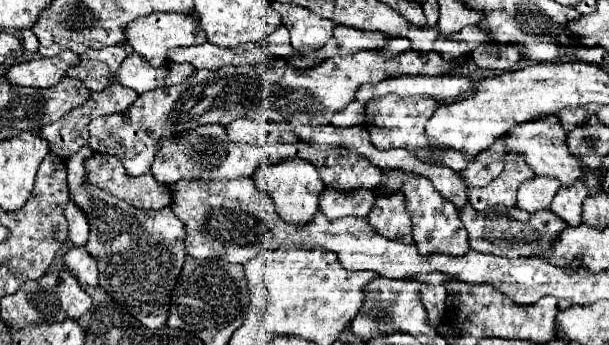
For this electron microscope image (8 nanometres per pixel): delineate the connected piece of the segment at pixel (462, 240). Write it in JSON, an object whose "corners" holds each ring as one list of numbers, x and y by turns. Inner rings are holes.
{"corners":[[408,174,408,182,402,186,402,192,406,196,406,208,414,222,414,240,426,258,432,254,446,254,446,256,464,256,470,250,468,234,458,218,458,210,452,202,448,202,438,190,434,190,432,182,418,174]]}

